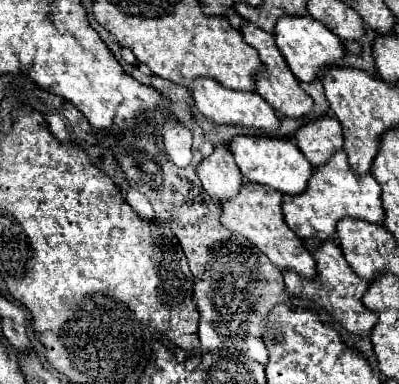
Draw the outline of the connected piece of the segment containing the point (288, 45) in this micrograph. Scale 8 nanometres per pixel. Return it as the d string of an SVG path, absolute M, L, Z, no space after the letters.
M284 16L284 18L280 18L274 28L274 38L276 38L276 44L282 50L292 74L300 82L312 82L322 68L338 64L346 58L346 48L342 44L342 40L336 34L332 34L322 22L314 20L312 16Z

